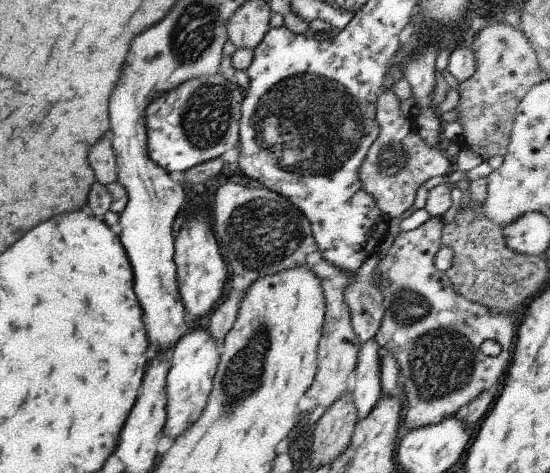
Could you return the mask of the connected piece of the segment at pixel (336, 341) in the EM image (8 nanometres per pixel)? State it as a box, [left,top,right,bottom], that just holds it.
[305,259,359,406]

